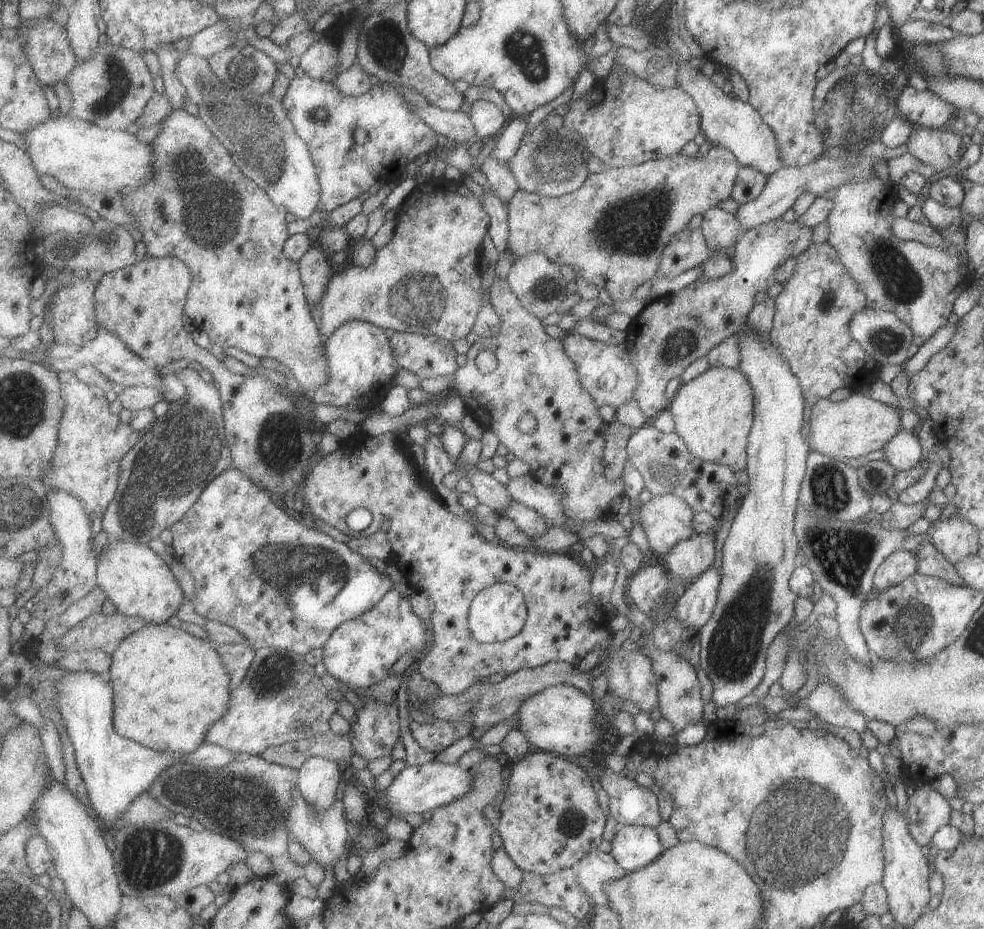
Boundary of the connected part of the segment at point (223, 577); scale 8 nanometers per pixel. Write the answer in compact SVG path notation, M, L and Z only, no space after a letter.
M235 466L223 472L221 476L217 476L205 492L193 504L193 508L183 519L176 522L170 529L173 536L172 550L176 556L176 561L183 563L194 576L195 596L192 601L195 611L207 621L219 621L227 626L238 630L255 649L265 647L279 647L289 649L300 655L306 656L315 649L323 649L328 643L329 637L337 627L344 622L353 620L363 613L369 612L376 607L376 604L393 590L393 582L388 575L377 570L368 559L366 559L359 551L353 550L347 543L338 542L335 538L331 538L319 529L313 530L303 526L299 522L299 517L292 517L287 509L287 505L281 502L273 502L269 498L265 488L257 486L256 482L251 480L249 476L245 476L239 468Z

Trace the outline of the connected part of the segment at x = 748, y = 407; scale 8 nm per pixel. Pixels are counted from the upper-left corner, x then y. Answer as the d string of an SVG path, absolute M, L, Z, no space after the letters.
M709 367L689 382L681 382L669 402L675 433L694 458L726 465L733 472L745 469L747 436L753 422L752 390L745 376L729 368Z

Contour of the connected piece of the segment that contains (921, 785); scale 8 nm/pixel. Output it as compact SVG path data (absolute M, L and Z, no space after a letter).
M914 782L915 792L908 798L905 817L909 834L919 846L930 846L933 834L950 819L948 800L931 790L928 782Z

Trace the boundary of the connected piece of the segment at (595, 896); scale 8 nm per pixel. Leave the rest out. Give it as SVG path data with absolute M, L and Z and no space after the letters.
M598 849L585 855L573 869L579 884L590 895L593 908L609 906L609 900L603 892L603 885L611 880L619 880L626 874L626 870L613 860L611 854Z

